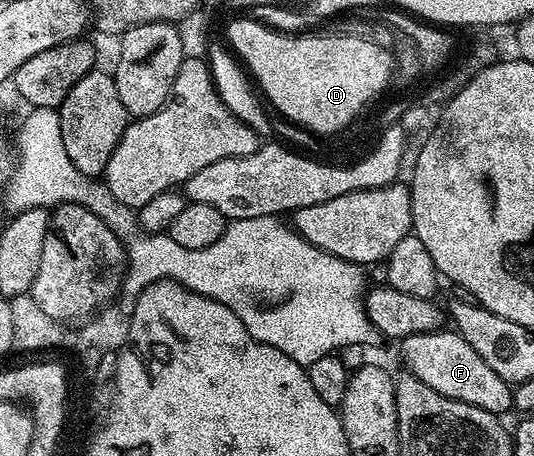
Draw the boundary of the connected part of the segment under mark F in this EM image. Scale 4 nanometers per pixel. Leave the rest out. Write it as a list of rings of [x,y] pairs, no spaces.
[[[456,330],[411,334],[406,340],[400,341],[399,348],[409,367],[406,369],[412,376],[419,378],[419,382],[427,382],[431,390],[494,414],[502,414],[513,408],[513,388],[503,378],[499,378],[499,374],[495,374],[495,370],[491,370],[491,366],[487,366],[487,362],[483,362],[475,350],[471,350],[471,346],[467,346]]]

